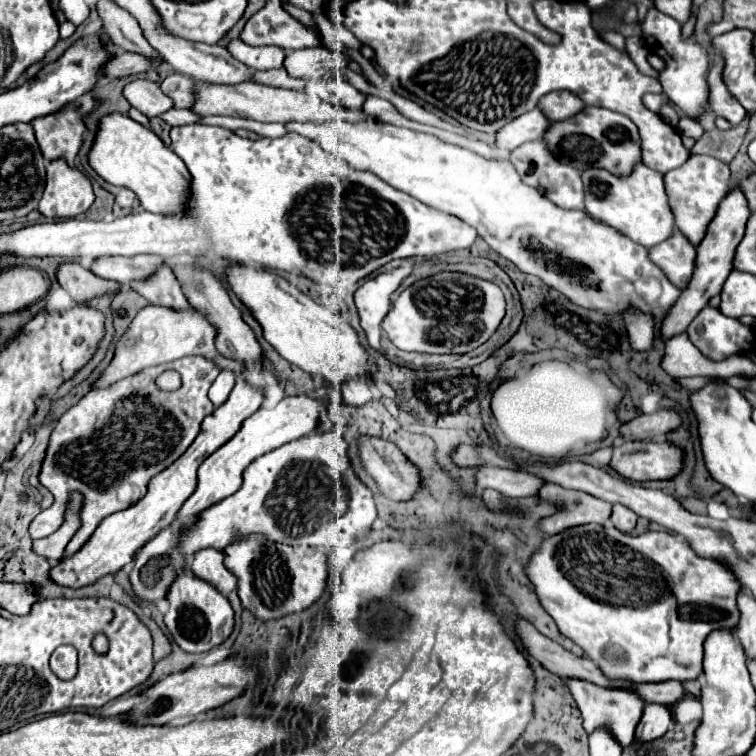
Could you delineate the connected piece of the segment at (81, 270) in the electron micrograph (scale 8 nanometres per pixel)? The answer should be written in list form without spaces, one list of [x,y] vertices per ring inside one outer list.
[[[78,261],[62,263],[56,277],[58,283],[80,303],[88,303],[96,297],[122,291],[122,285],[118,281],[106,281],[94,275],[90,269],[82,267]]]

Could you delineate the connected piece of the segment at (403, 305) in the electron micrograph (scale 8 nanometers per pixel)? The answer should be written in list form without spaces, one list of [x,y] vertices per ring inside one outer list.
[[[442,271],[406,287],[388,315],[382,329],[402,351],[422,353],[468,353],[490,339],[504,317],[502,289],[486,279]]]

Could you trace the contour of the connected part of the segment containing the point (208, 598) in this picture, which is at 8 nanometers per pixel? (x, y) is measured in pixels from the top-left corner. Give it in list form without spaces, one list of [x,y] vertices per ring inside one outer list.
[[[190,571],[178,575],[178,579],[168,589],[166,599],[170,603],[170,609],[164,615],[164,623],[178,647],[186,653],[206,653],[224,643],[234,631],[234,609],[230,607],[228,599],[206,581],[192,577]]]

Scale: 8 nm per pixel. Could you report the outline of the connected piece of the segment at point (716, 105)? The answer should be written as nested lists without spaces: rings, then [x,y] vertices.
[[[716,55],[714,67],[708,73],[708,89],[710,89],[708,105],[718,117],[724,117],[732,125],[738,125],[744,119],[744,107],[726,89],[722,81],[722,69],[724,69],[724,61]]]

